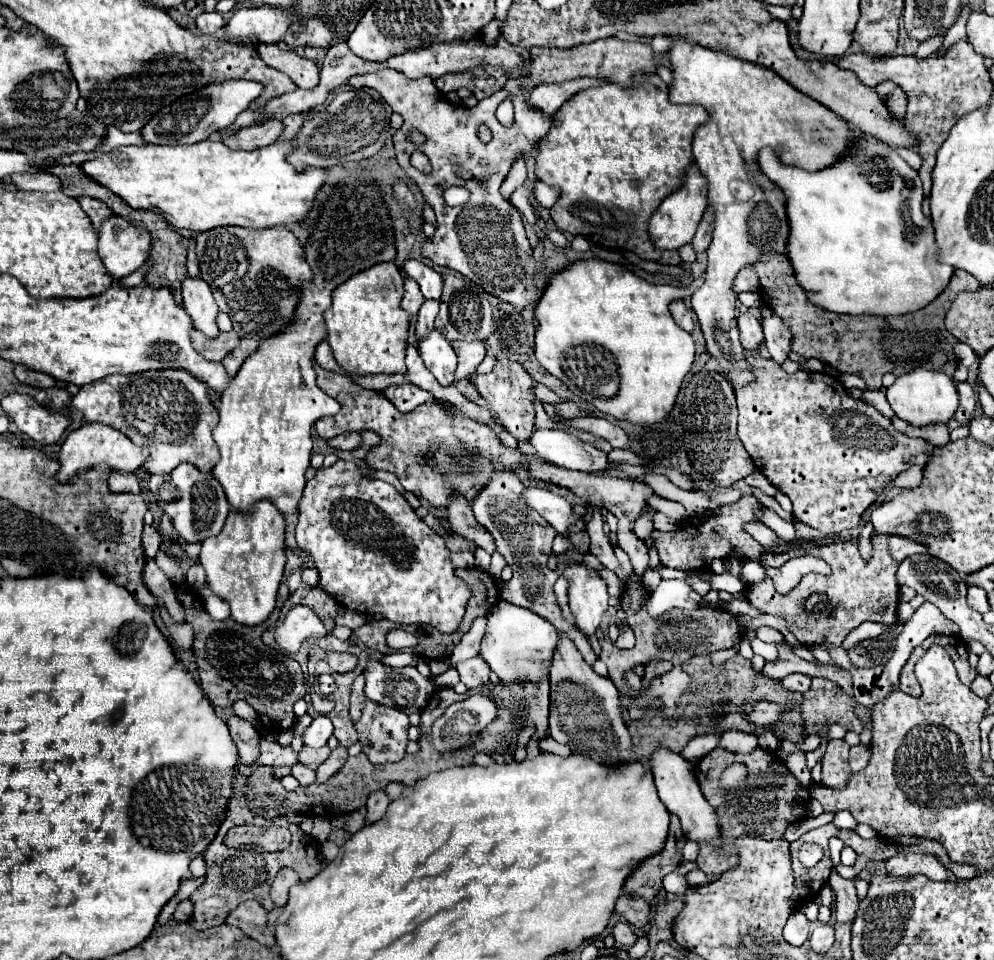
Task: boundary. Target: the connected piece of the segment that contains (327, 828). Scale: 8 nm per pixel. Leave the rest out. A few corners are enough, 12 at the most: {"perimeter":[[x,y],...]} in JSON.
{"perimeter":[[315,816],[311,836],[325,842],[331,820]]}

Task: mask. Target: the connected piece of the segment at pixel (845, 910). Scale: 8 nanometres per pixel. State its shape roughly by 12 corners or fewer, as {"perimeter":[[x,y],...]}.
{"perimeter":[[831,868],[837,922],[853,922],[857,894],[853,880]]}

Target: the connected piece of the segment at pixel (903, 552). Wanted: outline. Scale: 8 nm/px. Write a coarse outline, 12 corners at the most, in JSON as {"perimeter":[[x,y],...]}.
{"perimeter":[[891,536],[889,552],[897,562],[925,554],[927,548],[909,538]]}

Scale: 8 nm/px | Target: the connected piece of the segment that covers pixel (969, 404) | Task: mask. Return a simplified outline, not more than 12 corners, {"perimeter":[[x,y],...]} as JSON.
{"perimeter":[[957,382],[957,422],[969,422],[977,408],[977,392],[969,382]]}

